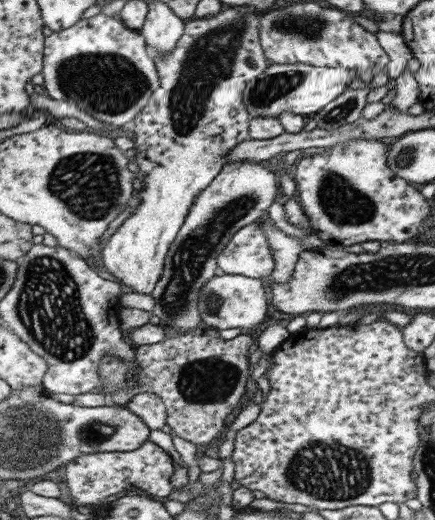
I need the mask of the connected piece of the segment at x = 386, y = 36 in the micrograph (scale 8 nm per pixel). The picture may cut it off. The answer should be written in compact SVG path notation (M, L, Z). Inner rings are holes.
M378 30L374 35L389 59L383 68L382 79L394 84L394 80L406 71L407 60L412 57L411 51L405 46L401 34Z

